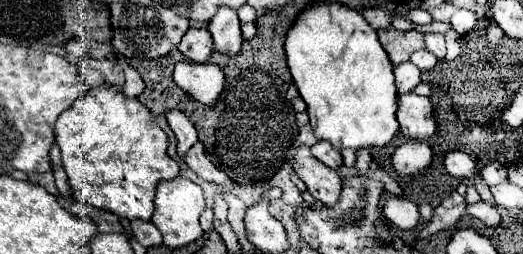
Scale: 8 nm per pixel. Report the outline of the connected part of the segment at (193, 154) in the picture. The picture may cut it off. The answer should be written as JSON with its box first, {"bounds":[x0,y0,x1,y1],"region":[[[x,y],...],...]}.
{"bounds":[184,142,236,186],"region":[[[198,142],[196,146],[192,146],[186,154],[184,154],[184,162],[204,180],[210,180],[214,184],[220,184],[220,186],[236,186],[224,172],[220,172],[208,158],[206,158],[206,152],[204,152],[204,146],[202,142]]]}

